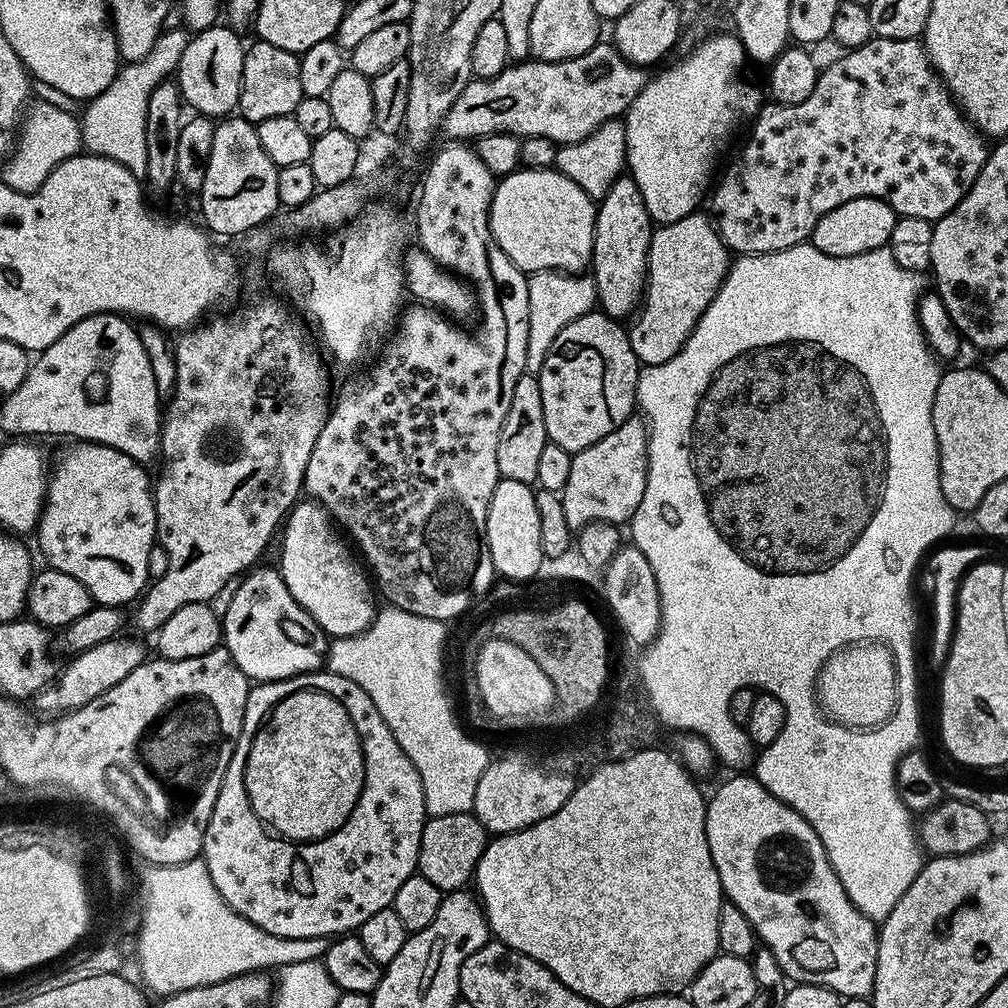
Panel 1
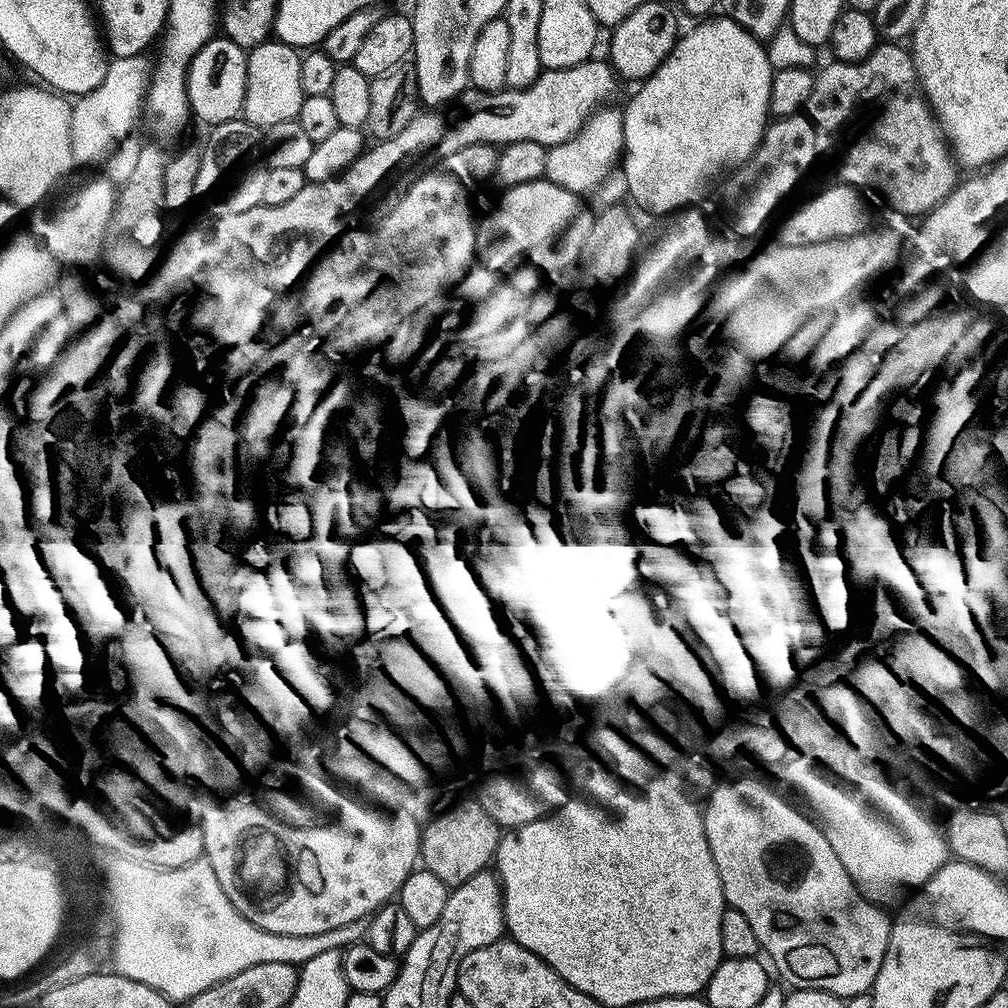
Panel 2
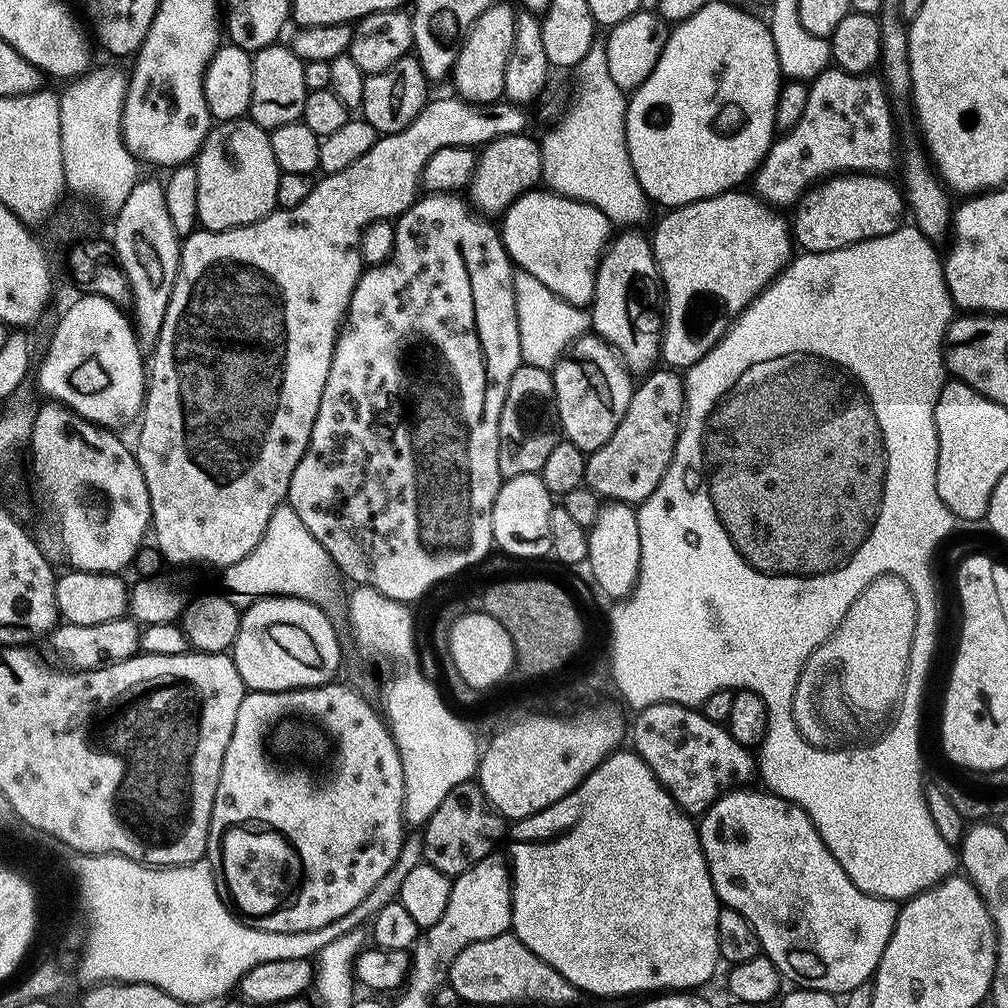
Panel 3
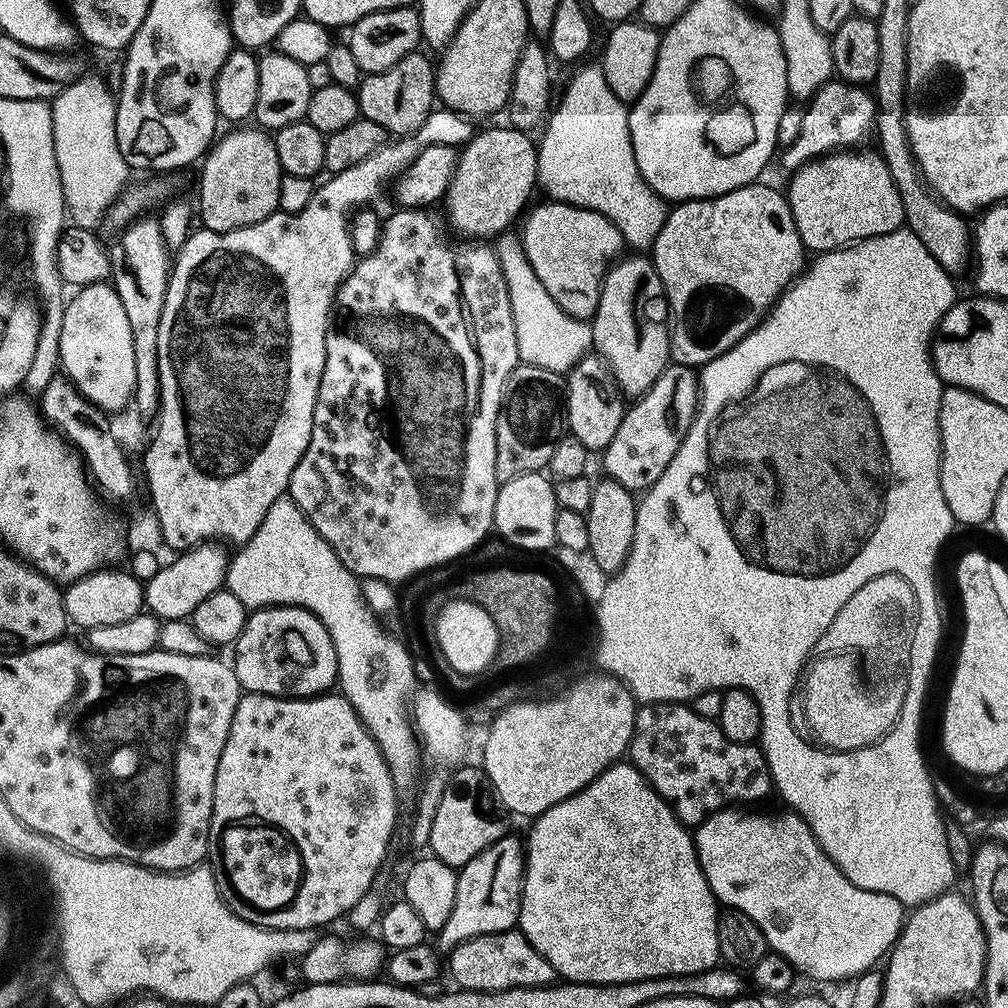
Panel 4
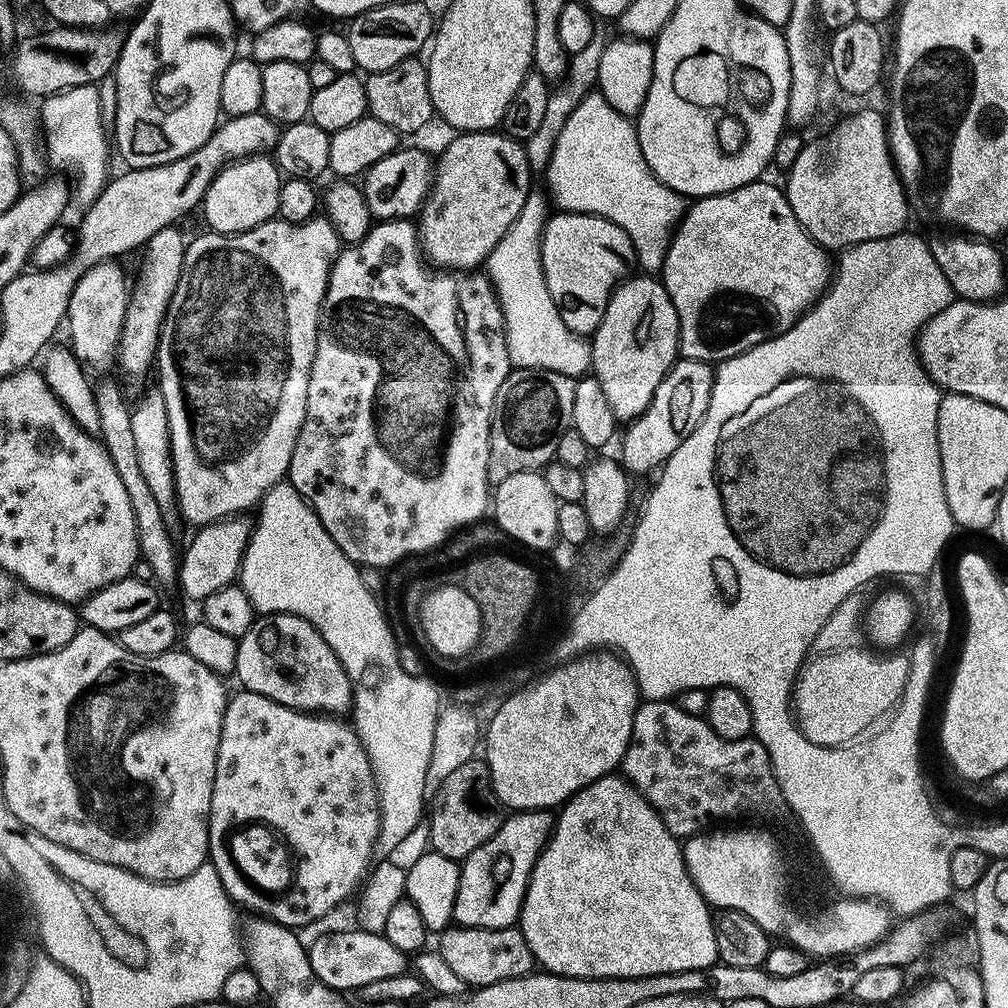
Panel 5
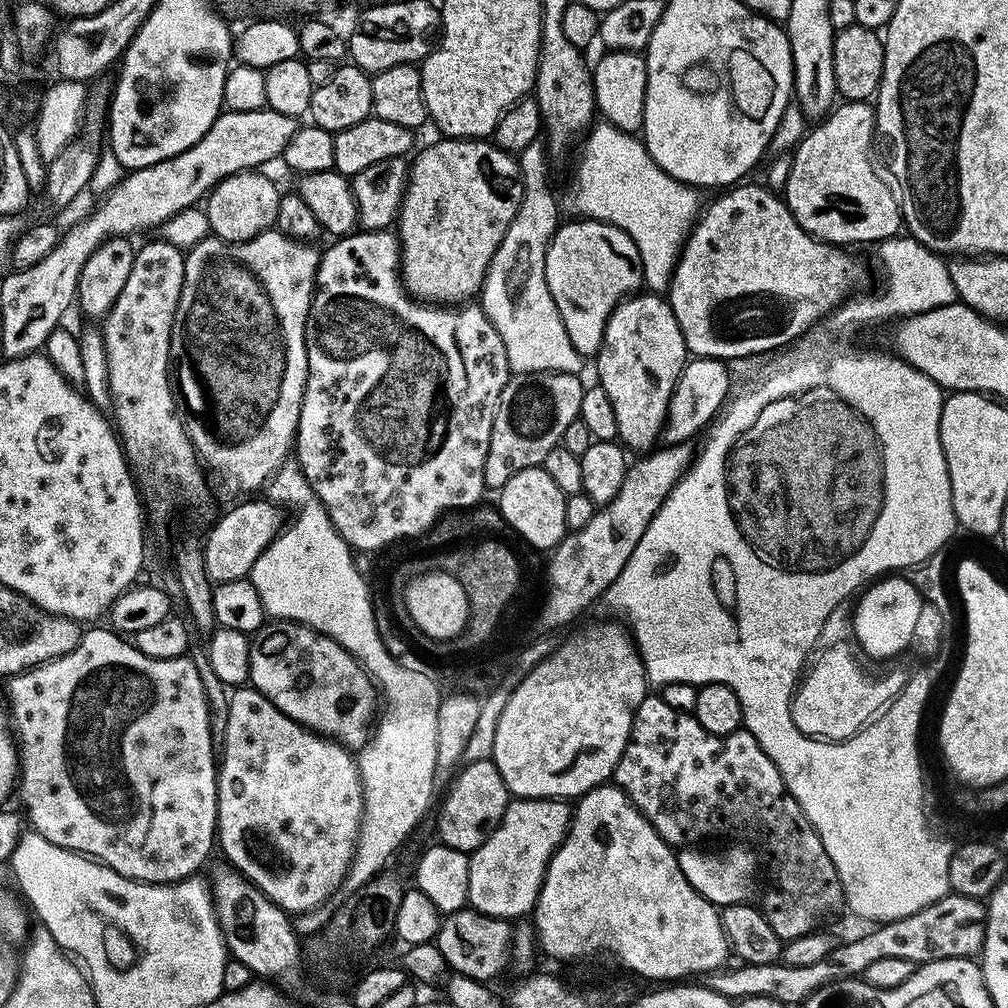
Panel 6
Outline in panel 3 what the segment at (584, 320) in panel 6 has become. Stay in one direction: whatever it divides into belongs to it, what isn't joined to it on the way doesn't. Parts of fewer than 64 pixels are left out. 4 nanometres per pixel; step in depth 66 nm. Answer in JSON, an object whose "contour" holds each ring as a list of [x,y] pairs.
{"contour":[[[551,190],[519,196],[503,213],[504,248],[513,265],[529,272],[560,300],[587,309],[594,298],[600,257],[610,243],[610,221],[602,210],[580,200],[557,196]]]}

